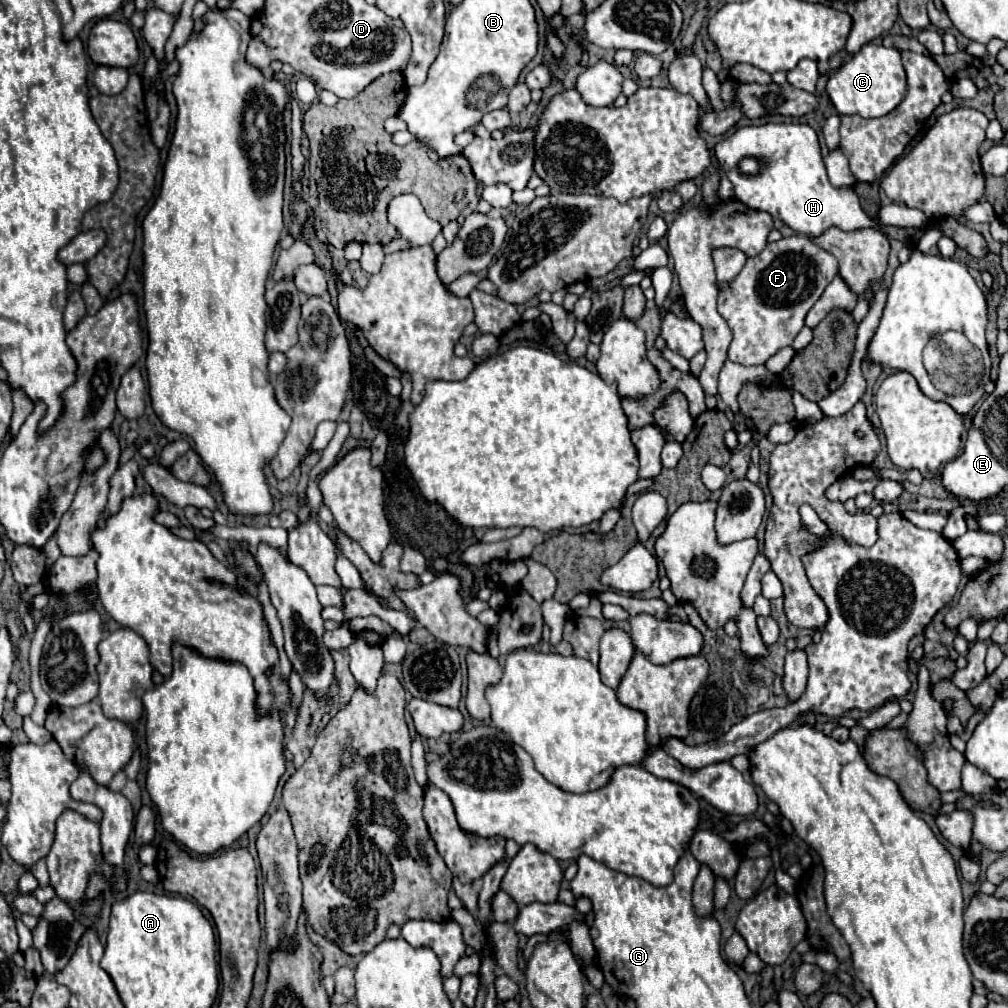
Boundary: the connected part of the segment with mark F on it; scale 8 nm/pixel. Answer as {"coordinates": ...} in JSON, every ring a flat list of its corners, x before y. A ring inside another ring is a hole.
{"coordinates":[[806,236,770,242,764,252,748,258,740,274,726,288,720,288,718,296,718,312,732,330,728,358,744,366,754,366,764,364,782,346,790,346,800,328,804,328,808,310,836,274,838,260]]}

